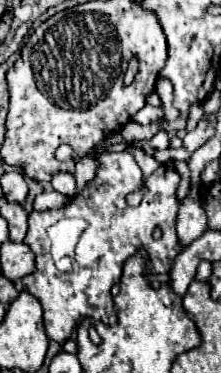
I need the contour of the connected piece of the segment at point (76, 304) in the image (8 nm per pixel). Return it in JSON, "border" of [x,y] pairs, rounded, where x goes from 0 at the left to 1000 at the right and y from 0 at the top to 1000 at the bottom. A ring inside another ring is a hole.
{"border":[[[552,405],[552,410],[462,410],[443,421],[443,453],[425,480],[398,491],[398,501],[371,512],[371,523],[335,539],[317,534],[290,555],[271,560],[217,560],[217,566],[145,566],[127,582],[127,625],[109,651],[154,673],[163,684],[163,732],[118,737],[100,748],[109,775],[127,786],[145,786],[190,828],[199,828],[199,877],[208,877],[208,898],[262,920],[290,920],[299,909],[317,909],[326,882],[353,871],[362,855],[380,850],[434,850],[462,855],[471,866],[516,866],[516,823],[507,823],[507,796],[498,796],[498,775],[507,764],[525,764],[543,753],[552,737],[552,716],[561,700],[606,684],[624,668],[661,668],[661,678],[679,684],[679,721],[688,732],[760,732],[778,705],[787,705],[787,684],[805,684],[805,673],[833,673],[833,657],[805,641],[796,625],[796,587],[805,587],[805,566],[824,539],[796,528],[805,496],[814,496],[814,464],[787,448],[715,448],[661,501],[670,517],[652,523],[643,544],[624,555],[579,555],[570,550],[570,523],[615,512],[643,496],[643,453],[624,448],[615,426],[597,410]],[[724,609],[733,614],[733,635],[706,646],[688,641],[688,619]]]}

